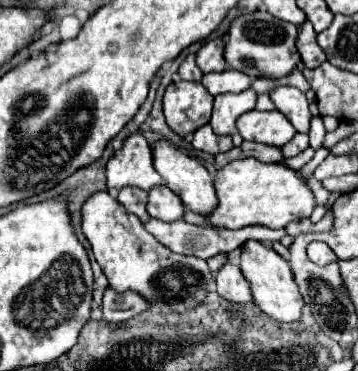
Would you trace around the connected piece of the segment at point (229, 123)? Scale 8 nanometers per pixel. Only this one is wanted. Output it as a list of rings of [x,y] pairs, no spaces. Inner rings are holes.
[[[245,90],[239,94],[219,94],[215,96],[211,128],[215,134],[235,134],[237,126],[235,120],[239,114],[249,112],[255,108],[255,90]]]

